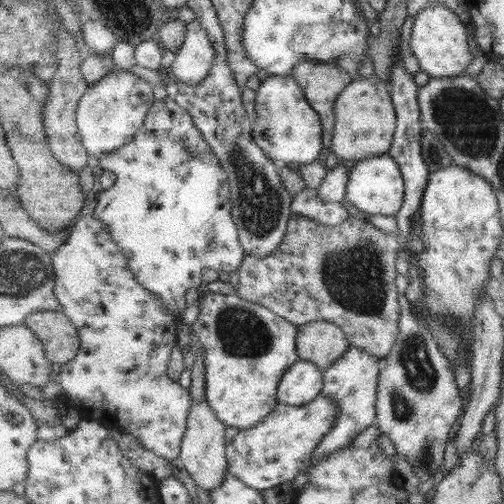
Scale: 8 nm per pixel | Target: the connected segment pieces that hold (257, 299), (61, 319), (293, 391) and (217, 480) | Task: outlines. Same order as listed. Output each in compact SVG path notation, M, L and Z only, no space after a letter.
M292 213L284 243L273 255L265 258L246 255L239 268L239 286L235 293L245 300L267 307L298 327L315 321L337 323L351 344L369 351L384 362L392 353L400 333L397 254L401 250L395 235L377 228L369 221L350 216L345 222L330 227L307 216Z
M63 310L37 311L25 324L44 342L47 358L61 365L72 361L79 352L80 333Z
M299 359L284 374L277 396L286 405L303 406L320 397L324 390L324 371L315 363Z
M205 401L192 402L188 416L188 429L185 431L180 460L195 484L210 494L224 483L228 473L228 455L226 454L226 430L228 427L220 418L212 406Z

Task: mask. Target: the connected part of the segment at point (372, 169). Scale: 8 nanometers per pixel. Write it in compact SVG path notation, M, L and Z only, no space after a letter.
M388 154L357 161L357 164L349 170L346 200L359 211L395 217L404 204L405 193L406 185L400 163Z

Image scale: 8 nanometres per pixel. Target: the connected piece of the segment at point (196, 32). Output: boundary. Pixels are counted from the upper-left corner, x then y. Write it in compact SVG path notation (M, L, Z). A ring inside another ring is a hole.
M195 18L187 23L185 42L171 64L174 78L195 86L208 77L216 58L217 51L208 31Z

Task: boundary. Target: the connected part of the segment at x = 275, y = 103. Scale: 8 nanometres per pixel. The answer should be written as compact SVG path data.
M270 75L262 81L255 99L253 142L275 162L295 167L317 161L324 147L324 128L303 88L293 75Z

